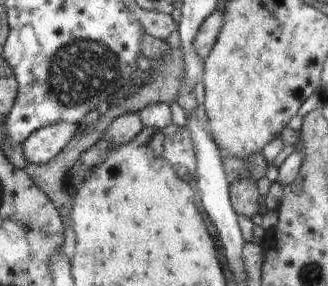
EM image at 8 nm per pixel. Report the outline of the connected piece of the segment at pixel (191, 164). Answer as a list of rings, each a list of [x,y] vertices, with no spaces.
[[[169,124],[163,129],[157,129],[148,146],[153,156],[165,158],[177,171],[178,176],[187,180],[187,184],[191,184],[191,180],[196,180],[198,160],[189,130]]]

